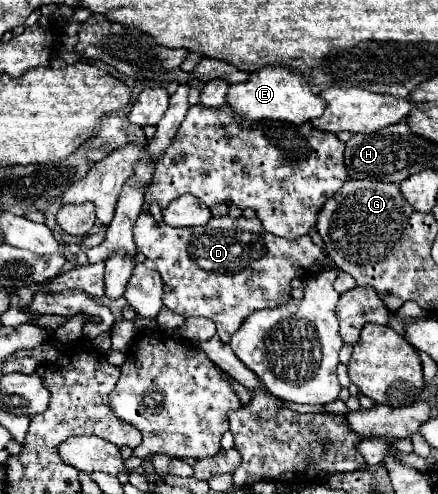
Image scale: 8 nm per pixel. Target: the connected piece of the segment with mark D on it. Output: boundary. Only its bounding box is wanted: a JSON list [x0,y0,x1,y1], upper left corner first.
[134,212,334,344]

